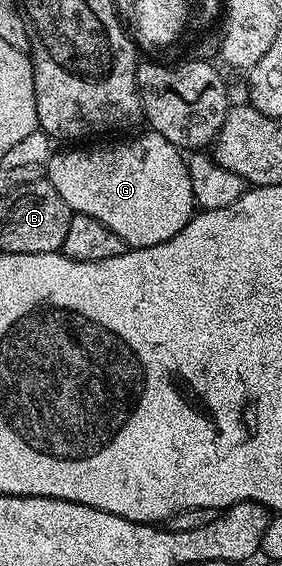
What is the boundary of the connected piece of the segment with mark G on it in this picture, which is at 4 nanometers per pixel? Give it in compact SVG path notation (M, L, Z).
M147 134L105 147L72 145L69 151L57 150L48 162L46 176L71 211L102 221L132 249L170 241L191 221L196 203L181 148L166 141L166 137Z

